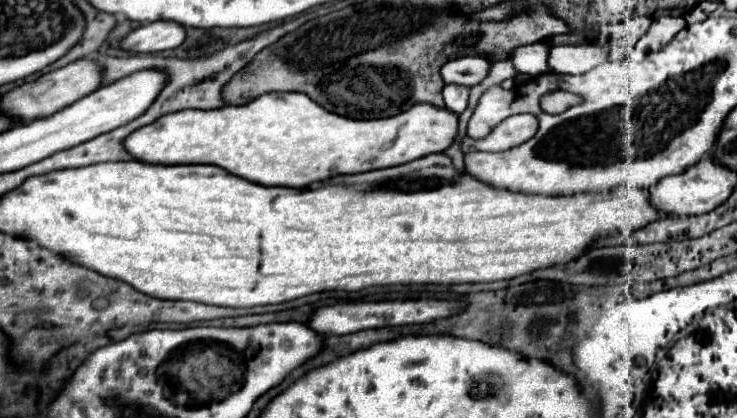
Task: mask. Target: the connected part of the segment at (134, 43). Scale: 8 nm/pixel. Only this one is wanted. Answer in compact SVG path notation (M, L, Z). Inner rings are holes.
M160 20L130 32L120 42L120 48L134 54L156 54L156 52L178 48L184 42L184 38L186 38L186 28L174 22Z

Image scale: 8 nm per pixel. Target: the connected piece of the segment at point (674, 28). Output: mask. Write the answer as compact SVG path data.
M682 16L656 18L650 26L650 32L638 42L638 46L642 50L660 50L662 44L668 44L676 36L676 32L680 32L682 28L686 28L686 20Z

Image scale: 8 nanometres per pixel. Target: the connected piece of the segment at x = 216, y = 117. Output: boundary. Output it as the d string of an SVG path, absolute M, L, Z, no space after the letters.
M288 92L288 94L266 94L256 98L254 102L246 104L246 106L224 106L218 110L186 110L186 112L172 112L166 114L162 118L158 118L154 124L148 124L144 128L140 128L138 132L134 132L134 136L128 136L124 146L128 152L132 152L132 156L136 160L142 162L150 162L150 164L214 164L220 166L224 170L228 170L230 174L236 174L240 178L246 178L250 182L258 182L262 186L288 186L288 188L304 188L312 182L318 180L326 180L326 178L334 178L340 174L358 174L358 172L370 172L374 168L390 168L390 166L398 166L398 164L406 164L410 160L428 156L428 154L438 154L444 152L454 138L458 136L458 114L450 112L448 108L434 108L432 104L416 104L412 108L408 108L406 112L400 112L394 118L382 118L382 120L350 120L332 112L326 112L320 104L314 104L314 100L310 100L306 94L300 92Z

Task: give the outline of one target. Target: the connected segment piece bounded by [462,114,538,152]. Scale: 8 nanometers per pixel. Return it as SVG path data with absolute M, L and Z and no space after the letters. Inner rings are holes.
M518 114L506 118L500 122L492 132L482 140L464 138L462 140L462 152L480 150L480 152L500 152L508 150L514 144L526 142L530 136L534 136L538 130L538 120L532 114Z

